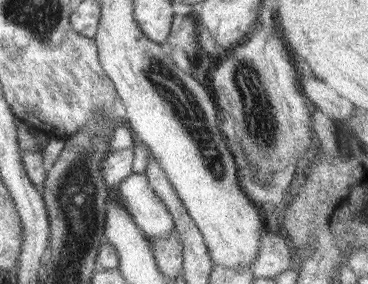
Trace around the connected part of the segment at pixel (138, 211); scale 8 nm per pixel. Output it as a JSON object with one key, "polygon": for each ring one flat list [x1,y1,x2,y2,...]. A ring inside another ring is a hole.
{"polygon":[[144,172,132,173,117,185,123,206,152,243,165,240,174,233,174,218,150,186]]}

